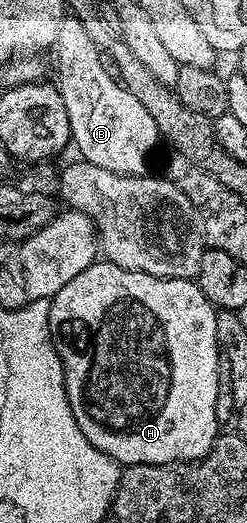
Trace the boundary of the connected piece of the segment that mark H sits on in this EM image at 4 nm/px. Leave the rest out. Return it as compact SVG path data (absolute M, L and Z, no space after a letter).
M105 259L95 260L76 279L64 283L60 291L50 301L50 338L60 355L64 367L64 387L68 391L68 403L84 439L92 443L104 455L108 455L119 466L128 465L175 465L177 461L198 461L214 445L220 435L220 424L216 417L216 395L218 387L218 370L220 368L220 350L216 339L216 319L218 313L214 305L200 291L197 280L164 279L156 275L144 275L140 271L128 271L116 267Z

